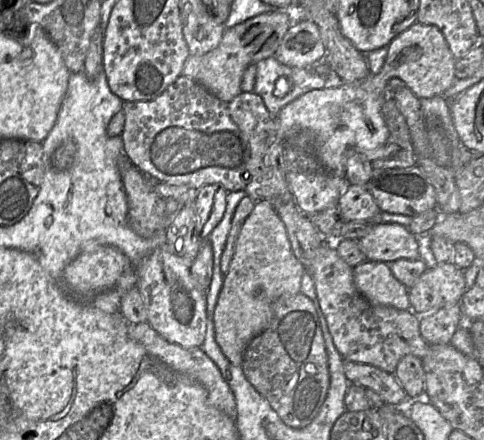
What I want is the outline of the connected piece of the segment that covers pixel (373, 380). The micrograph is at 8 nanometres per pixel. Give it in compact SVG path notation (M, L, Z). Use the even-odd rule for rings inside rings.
M344 360L344 372L349 384L372 389L386 404L398 405L408 399L395 374L387 373L369 364L348 360Z

